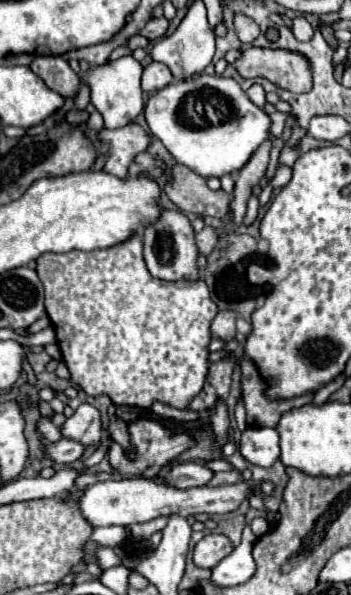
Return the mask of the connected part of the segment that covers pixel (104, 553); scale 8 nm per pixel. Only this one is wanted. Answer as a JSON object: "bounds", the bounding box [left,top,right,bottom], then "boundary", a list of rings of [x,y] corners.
{"bounds":[91,547,123,571],"boundary":[[[97,547],[91,555],[95,557],[95,561],[101,567],[101,571],[105,571],[109,567],[117,567],[119,563],[123,563],[123,559],[117,557],[117,553],[115,553],[113,547]]]}

